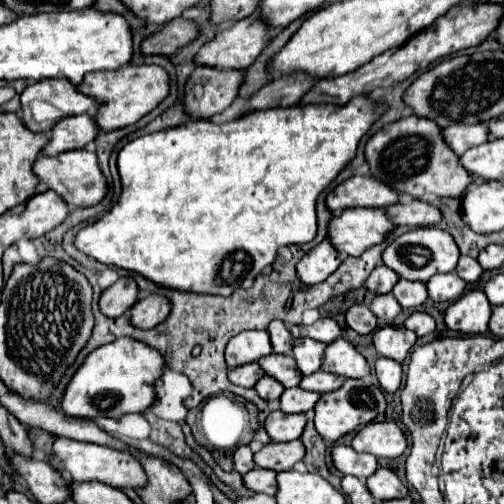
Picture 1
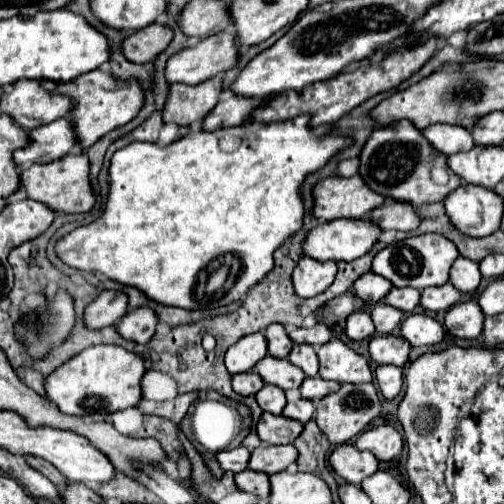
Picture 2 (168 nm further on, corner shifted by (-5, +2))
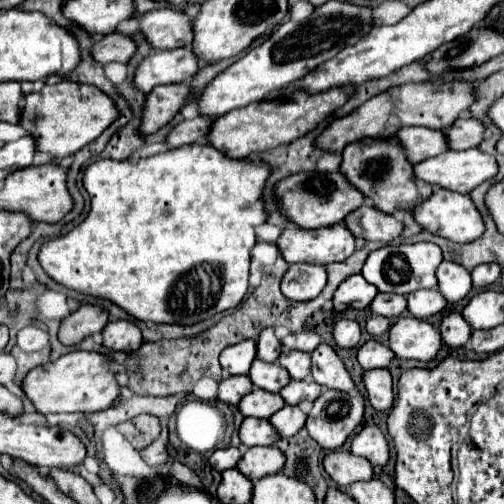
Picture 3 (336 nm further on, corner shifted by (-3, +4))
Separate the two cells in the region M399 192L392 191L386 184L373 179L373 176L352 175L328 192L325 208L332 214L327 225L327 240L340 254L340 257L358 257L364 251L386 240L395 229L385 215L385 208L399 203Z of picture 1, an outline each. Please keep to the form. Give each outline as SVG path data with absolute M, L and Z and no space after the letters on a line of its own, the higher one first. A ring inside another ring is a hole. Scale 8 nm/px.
M352 175L328 192L325 208L332 216L338 217L349 208L388 208L399 203L399 192L392 191L386 184L373 176Z
M349 208L328 221L327 240L340 257L358 257L371 246L384 242L394 229L385 209Z

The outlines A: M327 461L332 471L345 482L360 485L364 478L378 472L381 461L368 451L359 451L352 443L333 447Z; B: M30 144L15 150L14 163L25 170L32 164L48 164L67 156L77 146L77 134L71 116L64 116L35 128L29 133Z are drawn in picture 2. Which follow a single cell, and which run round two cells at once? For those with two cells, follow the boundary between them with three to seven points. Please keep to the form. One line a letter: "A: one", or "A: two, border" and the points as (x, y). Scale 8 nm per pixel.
A: one
B: one

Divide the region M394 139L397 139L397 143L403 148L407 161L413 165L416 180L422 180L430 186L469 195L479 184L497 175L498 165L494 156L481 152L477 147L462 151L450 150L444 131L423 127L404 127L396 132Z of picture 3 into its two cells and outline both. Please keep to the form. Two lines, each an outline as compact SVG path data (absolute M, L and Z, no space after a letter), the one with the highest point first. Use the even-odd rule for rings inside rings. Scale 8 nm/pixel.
M404 127L394 135L411 165L450 150L446 133L423 127Z
M477 147L462 151L447 150L438 156L433 156L431 159L414 164L413 172L416 180L422 180L430 184L430 186L469 195L471 190L479 186L479 184L489 181L497 175L498 165L495 160L494 156L481 152Z

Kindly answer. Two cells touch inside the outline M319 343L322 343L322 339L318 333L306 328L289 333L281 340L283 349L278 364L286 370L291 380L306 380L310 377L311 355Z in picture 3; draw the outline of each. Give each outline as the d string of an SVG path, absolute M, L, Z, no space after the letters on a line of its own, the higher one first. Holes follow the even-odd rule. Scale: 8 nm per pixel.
M306 328L297 333L289 333L281 340L283 348L299 350L300 352L309 353L309 355L312 355L313 350L319 346L319 343L322 343L322 339L318 336L318 333Z
M284 347L280 352L278 364L286 370L291 380L306 380L310 377L311 355L309 353Z

